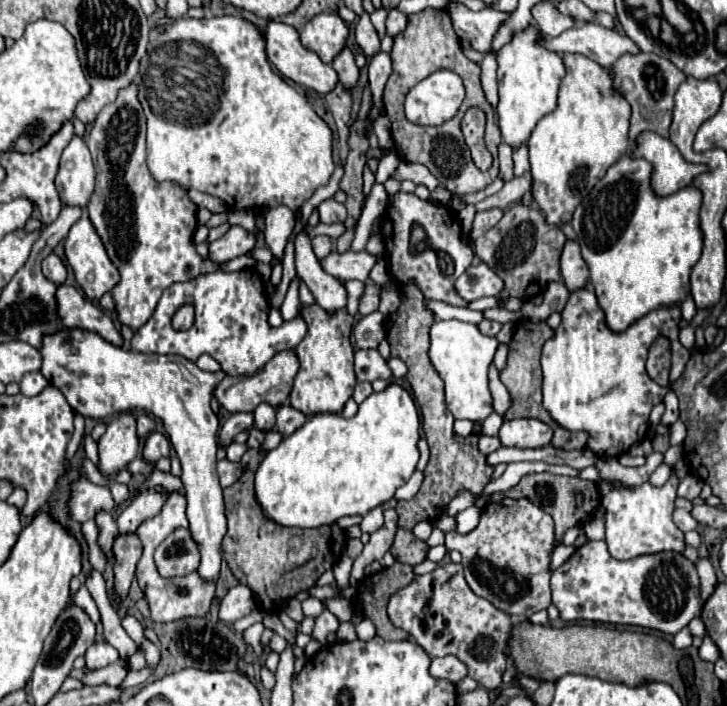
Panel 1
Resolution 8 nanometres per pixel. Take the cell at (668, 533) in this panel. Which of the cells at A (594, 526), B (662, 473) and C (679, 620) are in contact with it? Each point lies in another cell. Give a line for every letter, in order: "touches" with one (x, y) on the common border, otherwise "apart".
A: touches (605, 528)
B: touches (663, 483)
C: touches (639, 555)

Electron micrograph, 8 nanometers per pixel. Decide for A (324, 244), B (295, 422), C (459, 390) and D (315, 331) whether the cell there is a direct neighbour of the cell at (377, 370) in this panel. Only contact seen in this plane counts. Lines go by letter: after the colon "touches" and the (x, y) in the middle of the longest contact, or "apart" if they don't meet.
A: apart
B: apart
C: apart
D: touches (354, 366)

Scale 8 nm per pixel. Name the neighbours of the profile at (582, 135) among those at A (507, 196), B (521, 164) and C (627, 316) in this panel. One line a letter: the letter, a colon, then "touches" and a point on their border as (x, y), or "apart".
A: touches (531, 184)
B: touches (528, 159)
C: touches (595, 184)

